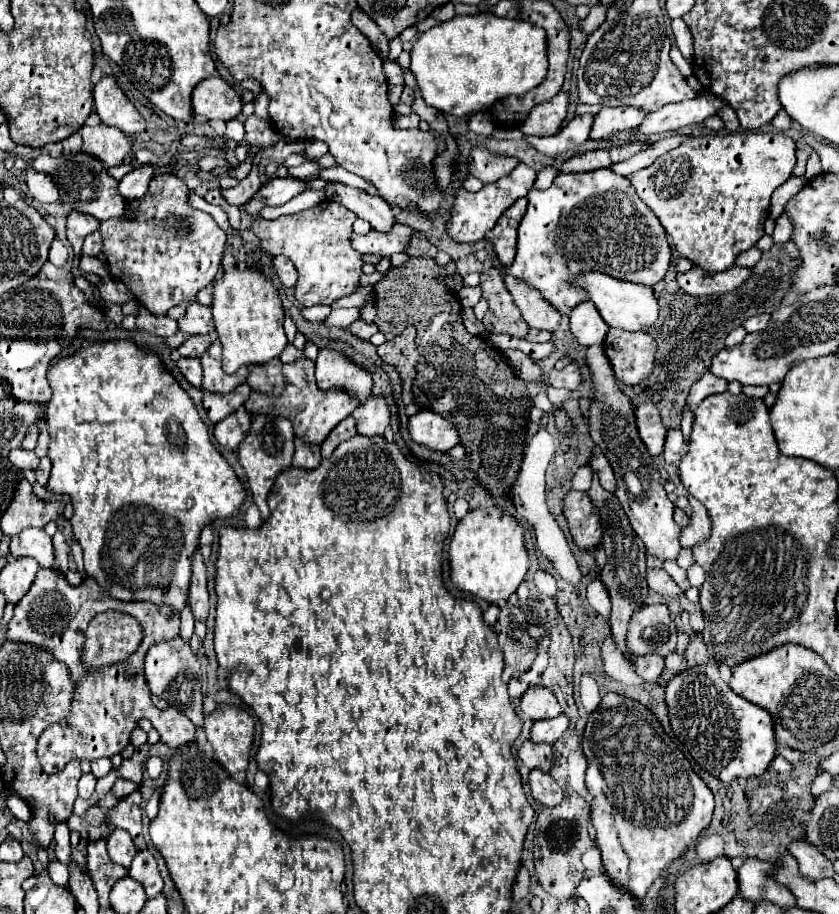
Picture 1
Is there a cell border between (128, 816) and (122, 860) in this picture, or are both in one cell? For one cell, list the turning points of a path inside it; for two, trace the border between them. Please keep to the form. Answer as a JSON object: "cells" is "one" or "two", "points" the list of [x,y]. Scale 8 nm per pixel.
{"cells":"two","points":[[116,827],[126,830],[132,836],[132,841],[135,843],[136,849],[138,850]]}

